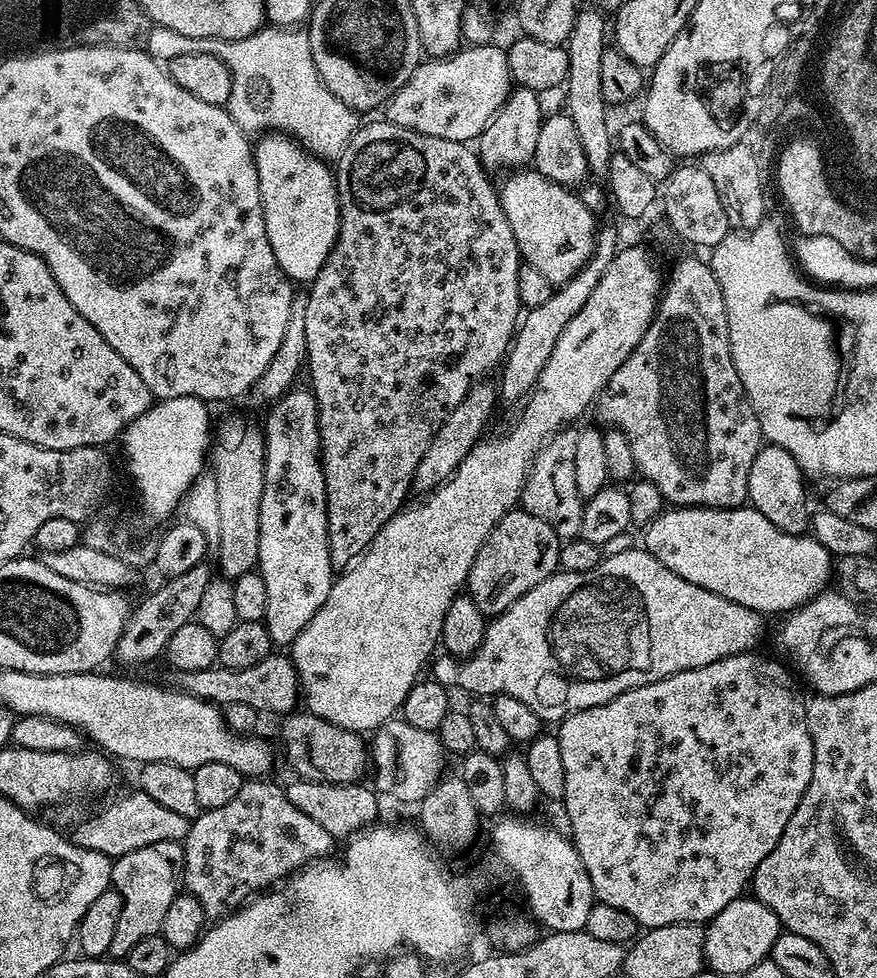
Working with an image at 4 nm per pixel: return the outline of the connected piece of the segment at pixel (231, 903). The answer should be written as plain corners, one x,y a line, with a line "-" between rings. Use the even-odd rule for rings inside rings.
248,778
245,779
242,790
238,790
237,796
231,802
226,802
226,806
218,806
217,808
206,808
201,811
195,820
191,821
188,826
188,837
183,840
184,845
184,863
182,865
182,884
186,887
187,895
193,896
202,906
205,917
223,918
230,915
231,912
238,908
243,908
248,901
253,899
257,894
271,889
273,886
279,885
288,879
294,872
299,872
301,868
314,860
322,860
333,855
332,844
334,837
326,834
326,830
322,830
322,826
318,826
318,822
314,822
307,814
302,814
302,810
298,810
290,803
287,791
283,787
279,788
276,784
271,784
268,778

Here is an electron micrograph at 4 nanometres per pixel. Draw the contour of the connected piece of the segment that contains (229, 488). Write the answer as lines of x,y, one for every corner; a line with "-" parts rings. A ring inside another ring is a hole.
236,416
233,420
224,420
220,429
215,429
214,445
210,450
210,468
213,468
217,484
220,536
219,551
215,559
225,577
239,578
253,571
259,565
258,534
260,533
260,503
264,489
264,433
259,427
248,424
244,416

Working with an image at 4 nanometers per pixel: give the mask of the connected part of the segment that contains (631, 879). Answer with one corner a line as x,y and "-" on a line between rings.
755,651
740,652
736,656
710,662
710,666
682,670
653,684
626,690
618,694
618,698
597,708
572,712
559,721
562,767
566,770
562,807
572,827
572,845
582,858
582,866
586,866
586,874
590,874
593,897
606,906
626,910
626,914
630,914
641,929
670,926
678,922
704,924
726,910
730,902
741,899
752,883
754,870
758,870
758,862
762,862
762,858
766,858
766,854
778,846
778,838
782,838
786,822
790,822
790,814
798,810
798,802
802,802
802,794
806,794
806,786
810,786
814,770
814,746
808,729
806,696
800,693
796,685
797,677
791,671
788,673
778,661
768,656
756,655

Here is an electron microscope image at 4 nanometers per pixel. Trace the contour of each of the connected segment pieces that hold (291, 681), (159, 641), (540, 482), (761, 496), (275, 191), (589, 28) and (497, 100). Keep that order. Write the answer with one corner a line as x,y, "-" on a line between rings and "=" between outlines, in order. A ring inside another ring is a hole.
273,654
262,658
262,662
254,666
246,666
246,670
230,670
223,666
213,666
206,670
179,673
178,687
181,692
188,692
200,700
209,701
217,706
234,703
252,706
260,714
280,712
287,714
301,703
302,693
300,679
296,667
287,655
=
207,563
194,566
194,570
186,570
186,574
178,574
163,581
164,588
152,592
140,605
133,607
128,614
128,621
114,653
115,663
148,664
155,656
165,655
170,638
187,624
193,623
204,587
209,582
210,573
=
569,426
556,433
551,440
541,446
532,464
532,471
524,480
520,495
523,511
542,518
558,534
561,541
575,540
582,530
582,514
585,497
578,494
578,482
574,482
574,442
577,429
=
765,443
754,458
754,466
750,466
748,504
770,518
778,530
803,536
810,528
810,507
808,508
808,492
804,489
804,480
806,481
806,474
790,450
782,450
782,446
777,444
=
264,134
257,140
258,190
270,250
289,280
311,282
327,262
340,233
340,199
333,169
291,136
=
595,6
581,7
576,14
574,30
567,42
570,70
566,81
568,88
567,115
572,117
578,138
586,154
589,173
596,178
607,177
608,167
614,151
614,132
608,129
608,112
610,106
602,94
602,56
606,51
604,45
605,13
=
496,42
474,44
461,47
453,56
425,59
410,74
410,82
392,95
386,105
386,119
398,126
406,126
409,133
430,134
434,138
475,141
486,130
488,123
498,114
498,110
511,95
514,87
512,65
508,62
508,53

